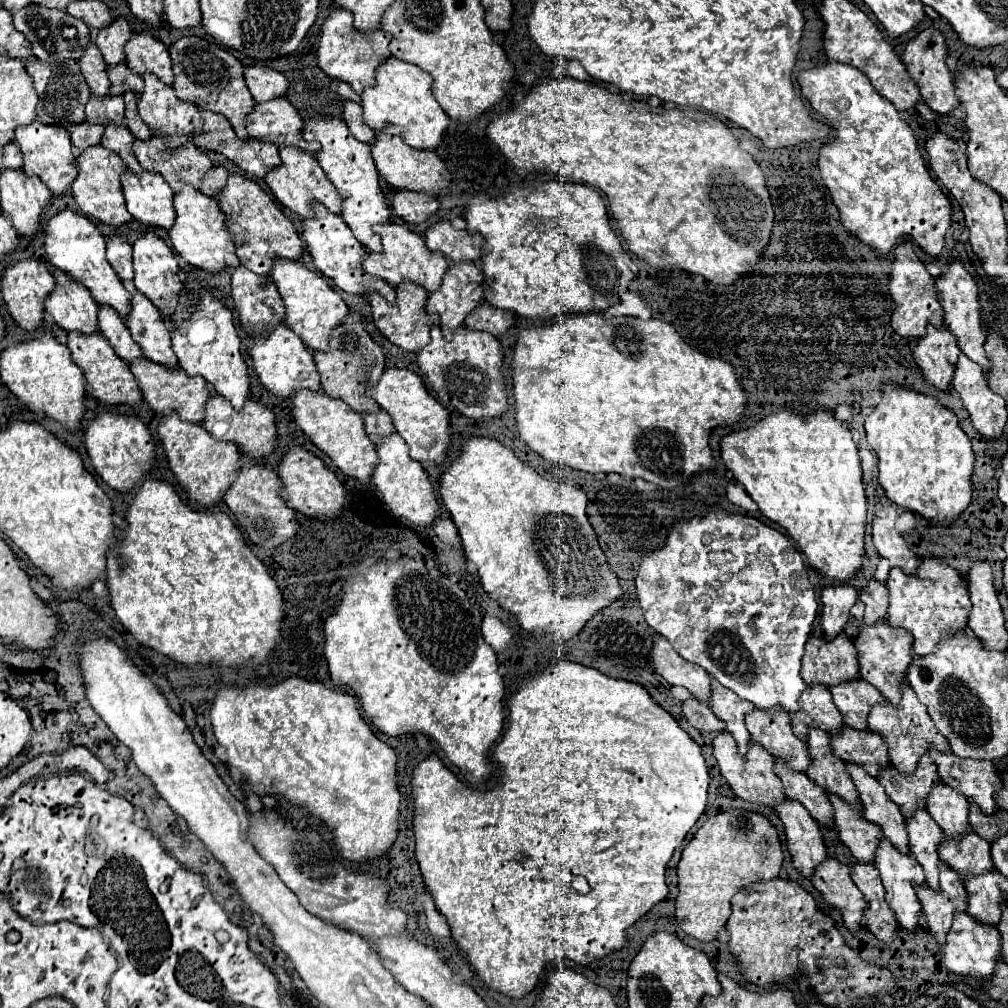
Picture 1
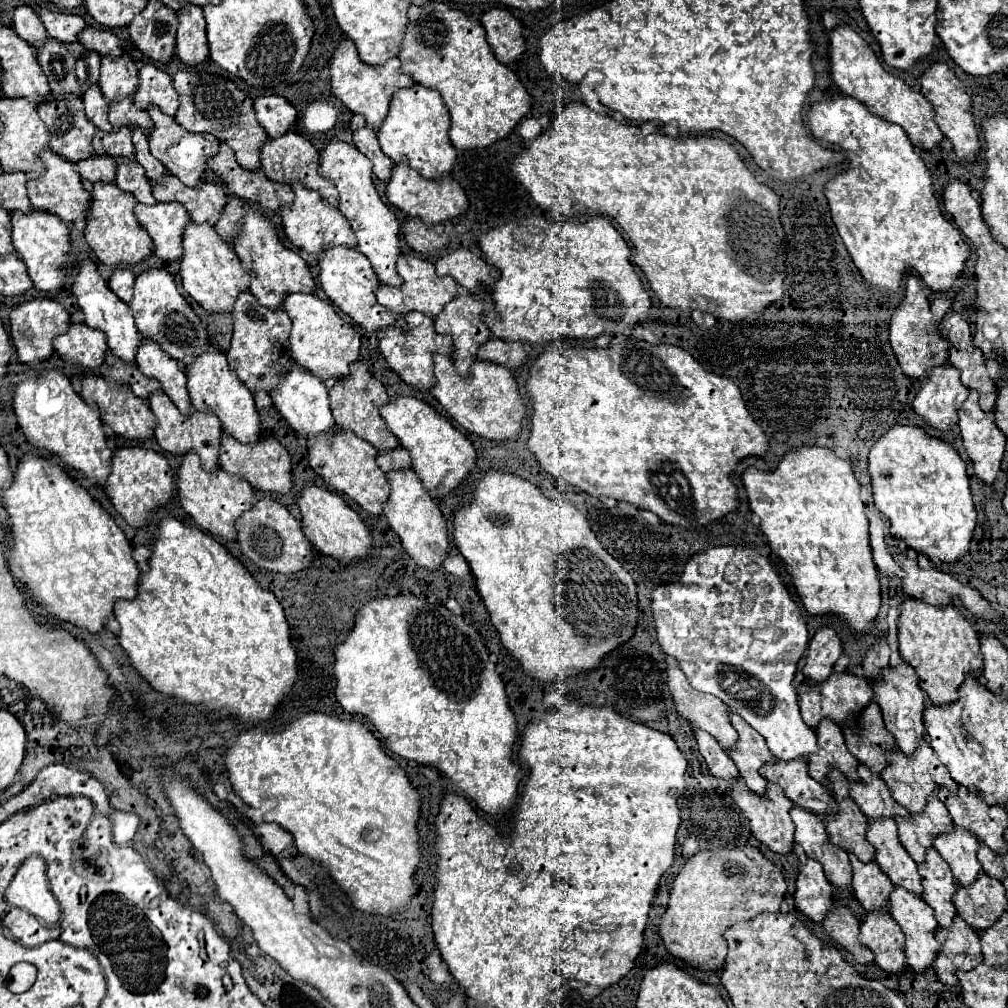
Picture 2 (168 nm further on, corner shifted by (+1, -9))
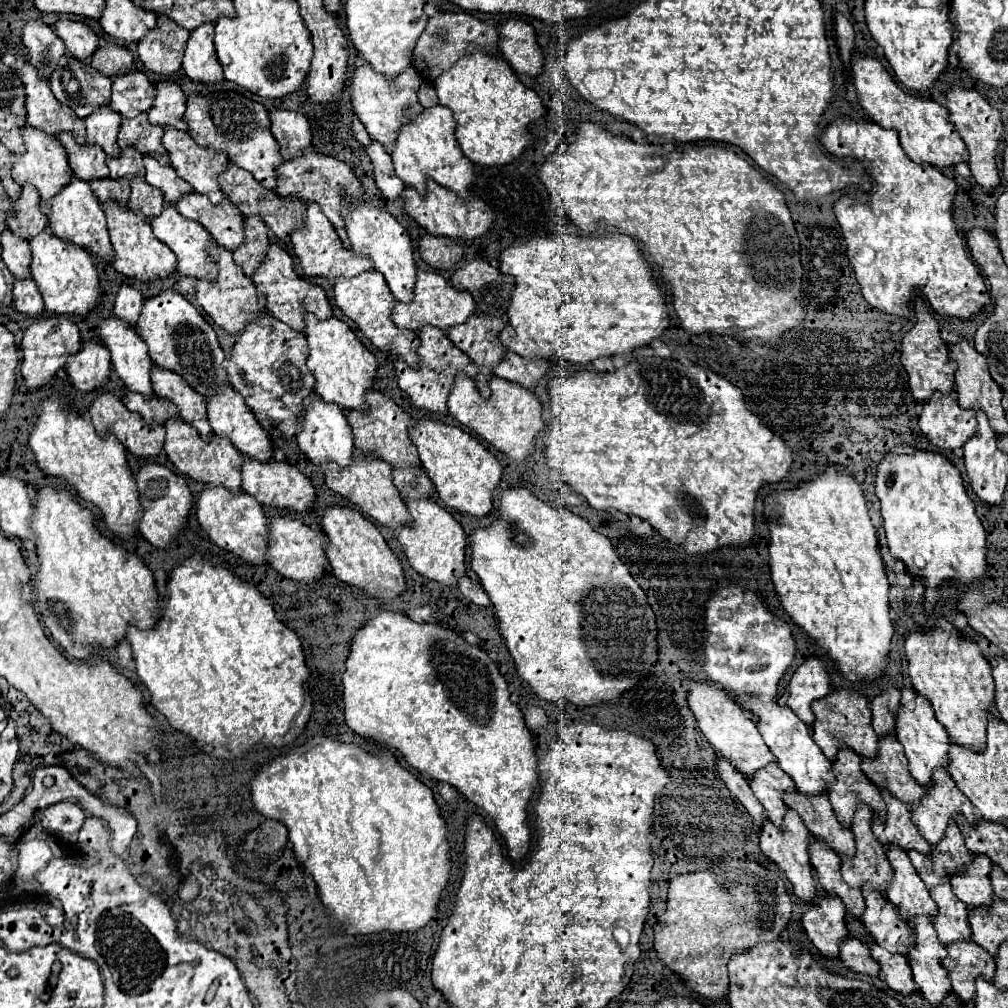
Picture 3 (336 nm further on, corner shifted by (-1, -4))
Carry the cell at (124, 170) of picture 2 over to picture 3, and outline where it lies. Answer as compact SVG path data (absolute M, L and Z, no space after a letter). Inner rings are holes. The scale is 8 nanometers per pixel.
M132 178L130 188L132 188L132 194L130 194L128 206L132 210L142 210L142 214L146 218L158 216L162 212L164 196L158 188L146 184L146 180L142 180L142 178Z

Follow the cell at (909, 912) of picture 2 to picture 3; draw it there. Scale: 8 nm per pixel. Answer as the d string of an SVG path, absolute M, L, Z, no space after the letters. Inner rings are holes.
M928 914L912 916L908 924L916 936L916 944L910 950L914 982L918 984L918 990L924 998L928 998L932 1004L940 1004L942 998L952 990L946 968L942 964L946 958L946 948L938 940L932 918Z

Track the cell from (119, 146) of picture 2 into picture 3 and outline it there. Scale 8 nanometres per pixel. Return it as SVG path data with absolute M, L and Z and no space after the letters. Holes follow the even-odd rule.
M134 146L122 148L116 158L108 156L106 164L110 168L112 178L118 178L118 176L128 178L128 180L134 176L142 178L142 154Z

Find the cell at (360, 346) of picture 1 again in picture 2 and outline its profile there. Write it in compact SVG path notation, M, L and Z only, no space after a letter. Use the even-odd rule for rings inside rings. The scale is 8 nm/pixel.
M364 361L352 363L350 375L346 379L332 383L332 387L330 387L330 407L332 407L332 415L336 419L338 429L352 431L354 435L372 443L378 451L392 451L392 449L400 447L400 441L388 431L388 427L378 411L388 401L390 401L390 397L388 397L384 385L370 375L368 365Z

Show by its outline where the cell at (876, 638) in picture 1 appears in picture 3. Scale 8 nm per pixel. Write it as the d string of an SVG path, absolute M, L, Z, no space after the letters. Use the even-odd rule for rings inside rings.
M918 692L914 696L914 710L906 708L904 704L900 704L894 720L896 720L896 738L906 750L910 774L916 778L918 784L928 786L932 770L938 768L938 766L946 766L948 764L948 742L950 740L948 740L948 734L946 734L944 726L934 718L934 710L930 708L928 698L924 698Z

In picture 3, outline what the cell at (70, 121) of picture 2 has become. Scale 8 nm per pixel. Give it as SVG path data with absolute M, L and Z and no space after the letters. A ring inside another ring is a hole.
M60 132L58 140L62 142L70 168L78 178L104 178L108 174L106 154L96 144L78 144L72 132Z

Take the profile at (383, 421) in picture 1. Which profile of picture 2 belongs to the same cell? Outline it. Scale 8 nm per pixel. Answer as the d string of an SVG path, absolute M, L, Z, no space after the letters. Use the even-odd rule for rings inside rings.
M398 447L398 449L392 449L392 451L382 451L378 455L378 465L384 473L390 473L390 471L408 471L412 469L412 461L410 461L410 455L404 447Z

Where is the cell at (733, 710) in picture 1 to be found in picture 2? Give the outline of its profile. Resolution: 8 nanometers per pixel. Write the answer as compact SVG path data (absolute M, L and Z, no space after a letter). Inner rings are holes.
M730 713L730 719L740 737L738 737L736 749L728 751L728 755L734 759L734 763L740 771L740 777L746 781L748 789L756 795L764 795L766 779L760 775L760 767L766 763L772 763L774 757L768 751L768 747L764 745L764 737L760 737L758 731L748 727L748 723L740 715Z

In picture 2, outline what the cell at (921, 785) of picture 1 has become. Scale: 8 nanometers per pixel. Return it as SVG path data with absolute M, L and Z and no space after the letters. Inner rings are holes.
M930 795L924 813L912 815L910 823L906 819L896 819L896 823L898 839L916 863L924 861L924 851L932 847L932 839L936 839L936 835L948 833L954 825L948 809L936 795Z

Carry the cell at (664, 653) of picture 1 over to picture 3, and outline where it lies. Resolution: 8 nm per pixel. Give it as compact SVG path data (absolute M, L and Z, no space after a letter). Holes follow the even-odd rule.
M692 680L690 690L688 690L688 708L692 710L700 732L714 746L714 750L720 752L744 776L752 776L758 768L764 768L768 762L774 760L774 756L768 750L766 742L762 740L756 724L748 716L744 716L742 708L722 688L714 686L708 680L704 680L704 682Z

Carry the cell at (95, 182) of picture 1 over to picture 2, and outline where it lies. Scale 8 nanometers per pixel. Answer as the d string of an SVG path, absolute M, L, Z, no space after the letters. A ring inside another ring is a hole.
M114 183L94 185L84 237L100 263L110 267L138 265L146 257L154 255L152 239L148 239L148 233L144 229L140 229L140 223L134 215L134 207L136 207L136 199L130 193L124 193L122 189L118 189Z

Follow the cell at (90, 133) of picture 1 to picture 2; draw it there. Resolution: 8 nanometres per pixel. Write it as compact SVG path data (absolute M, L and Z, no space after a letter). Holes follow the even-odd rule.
M92 155L78 163L78 171L88 183L116 183L116 161L108 159L108 155Z

